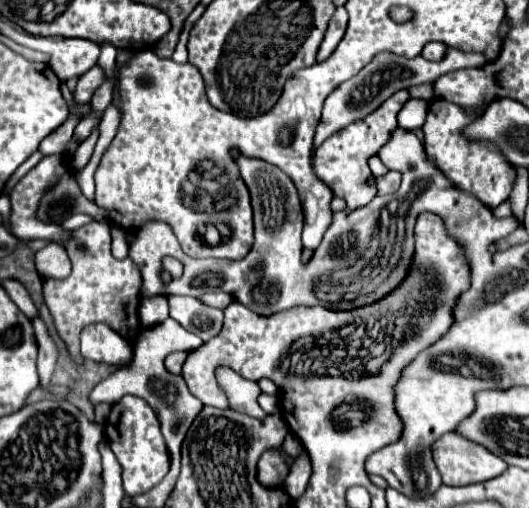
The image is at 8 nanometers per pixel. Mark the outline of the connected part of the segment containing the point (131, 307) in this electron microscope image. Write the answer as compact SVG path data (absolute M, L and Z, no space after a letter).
M92 221L74 231L74 239L86 247L86 251L78 251L78 247L66 247L68 257L72 261L72 273L66 279L44 279L42 295L48 311L54 319L56 333L66 343L68 353L74 363L84 363L80 353L80 331L92 323L106 323L126 341L134 341L140 333L138 305L140 305L140 287L142 275L130 257L114 259L110 253L110 225Z

